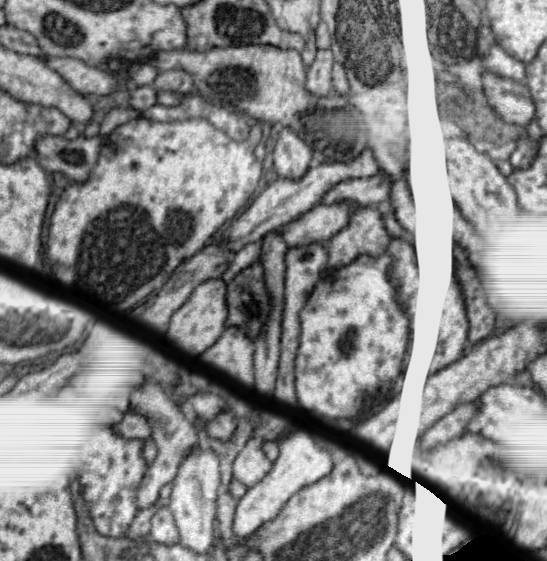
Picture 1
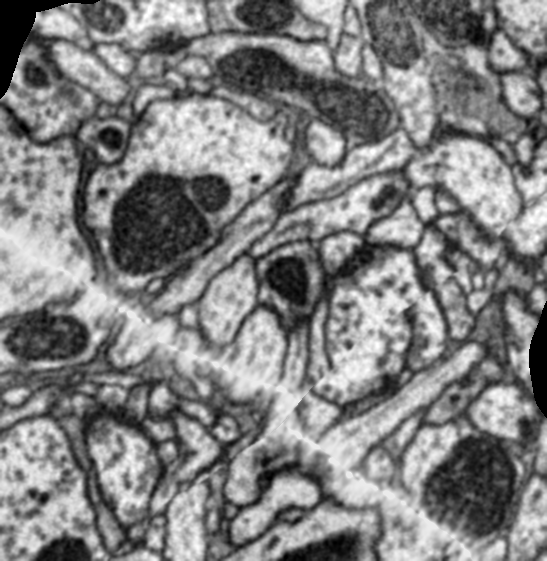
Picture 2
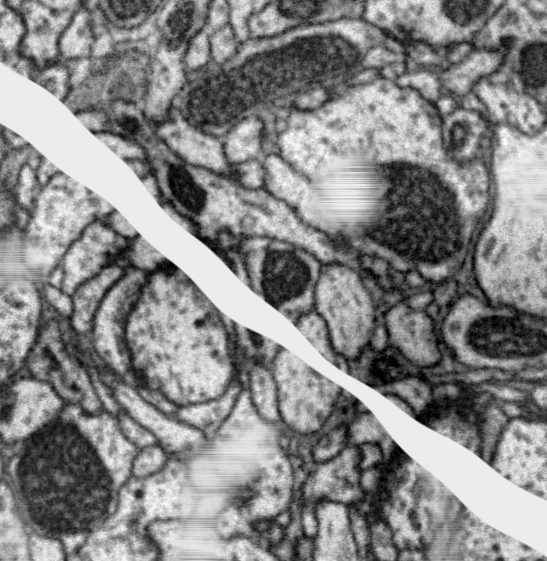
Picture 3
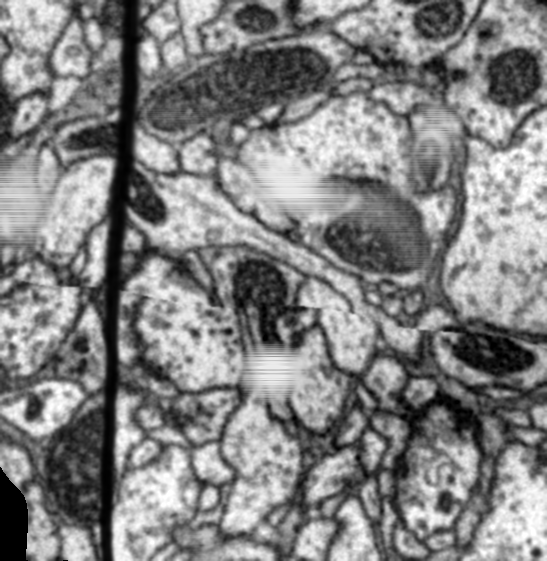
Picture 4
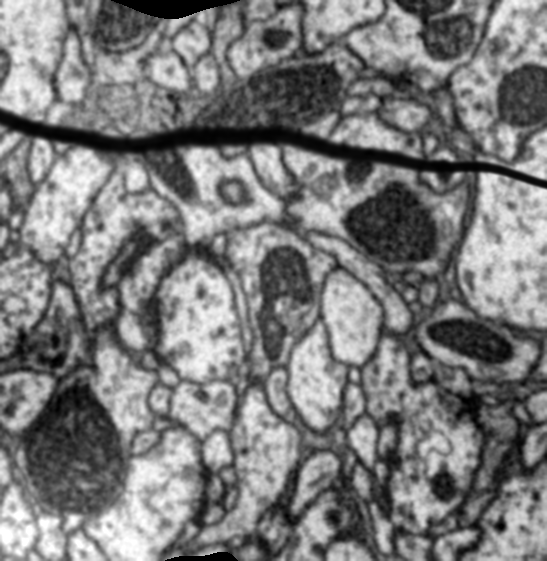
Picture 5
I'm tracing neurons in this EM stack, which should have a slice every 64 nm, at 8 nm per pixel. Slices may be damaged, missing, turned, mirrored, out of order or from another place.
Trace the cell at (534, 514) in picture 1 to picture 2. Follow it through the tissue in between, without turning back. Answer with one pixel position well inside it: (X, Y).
(531, 527)

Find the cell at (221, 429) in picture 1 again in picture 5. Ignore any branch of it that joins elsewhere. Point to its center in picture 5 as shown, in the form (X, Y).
(354, 401)

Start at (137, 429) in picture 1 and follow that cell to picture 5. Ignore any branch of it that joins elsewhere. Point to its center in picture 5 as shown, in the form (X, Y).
(362, 439)

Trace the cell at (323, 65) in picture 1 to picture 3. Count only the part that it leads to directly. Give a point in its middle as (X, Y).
(224, 47)

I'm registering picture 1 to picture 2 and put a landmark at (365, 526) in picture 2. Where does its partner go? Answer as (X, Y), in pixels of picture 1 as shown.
(381, 494)

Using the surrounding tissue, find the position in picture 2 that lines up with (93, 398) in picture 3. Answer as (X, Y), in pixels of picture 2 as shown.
(442, 403)

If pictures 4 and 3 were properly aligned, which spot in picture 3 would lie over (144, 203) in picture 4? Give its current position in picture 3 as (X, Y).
(186, 193)

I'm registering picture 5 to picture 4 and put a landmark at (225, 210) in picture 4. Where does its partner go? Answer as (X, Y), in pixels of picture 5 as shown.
(255, 189)

